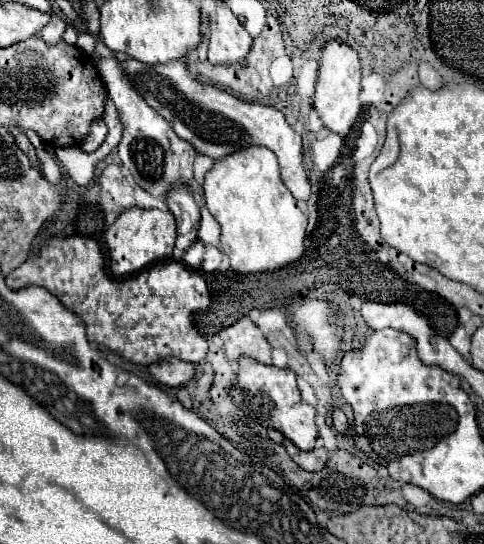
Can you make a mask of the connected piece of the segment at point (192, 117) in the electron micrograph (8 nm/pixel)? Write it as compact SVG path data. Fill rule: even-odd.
M127 60L123 64L129 80L143 94L149 106L159 110L159 114L171 122L171 128L177 136L193 144L193 148L201 154L219 160L235 150L247 148L251 144L269 148L277 160L279 170L283 174L285 186L297 200L309 200L309 180L303 168L303 152L301 152L301 136L285 122L283 114L273 106L243 102L231 96L225 90L219 90L211 84L201 84L189 74L185 60L175 60L171 64L143 64L137 60Z

